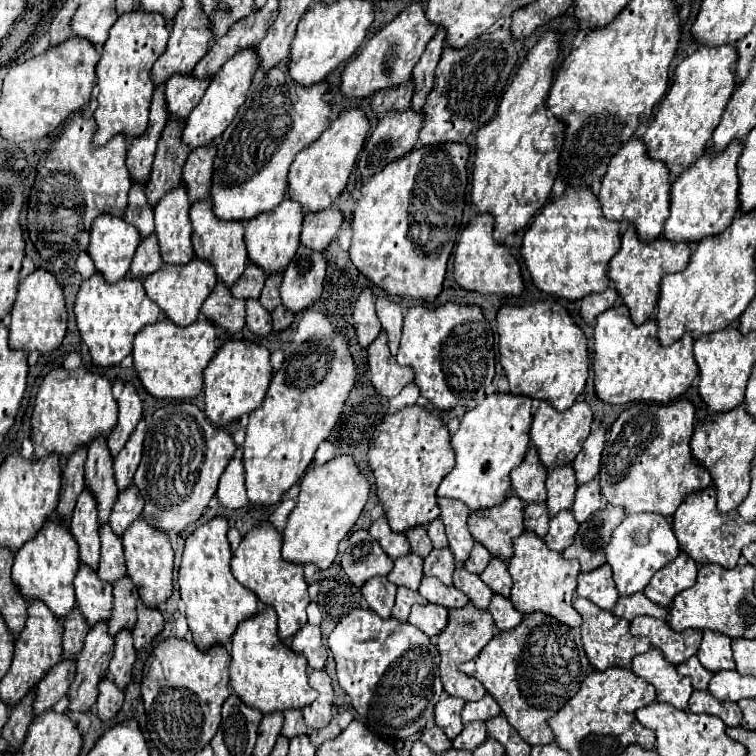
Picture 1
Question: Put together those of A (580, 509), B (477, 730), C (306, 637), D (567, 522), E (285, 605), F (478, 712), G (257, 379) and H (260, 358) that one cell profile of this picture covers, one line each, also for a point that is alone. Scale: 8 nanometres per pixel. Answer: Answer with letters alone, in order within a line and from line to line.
A
B
C
D
E
F
G H

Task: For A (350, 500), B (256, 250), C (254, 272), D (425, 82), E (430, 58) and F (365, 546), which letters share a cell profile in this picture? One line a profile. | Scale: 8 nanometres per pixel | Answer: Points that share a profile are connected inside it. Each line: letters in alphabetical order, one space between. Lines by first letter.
A
B
C
D E
F

